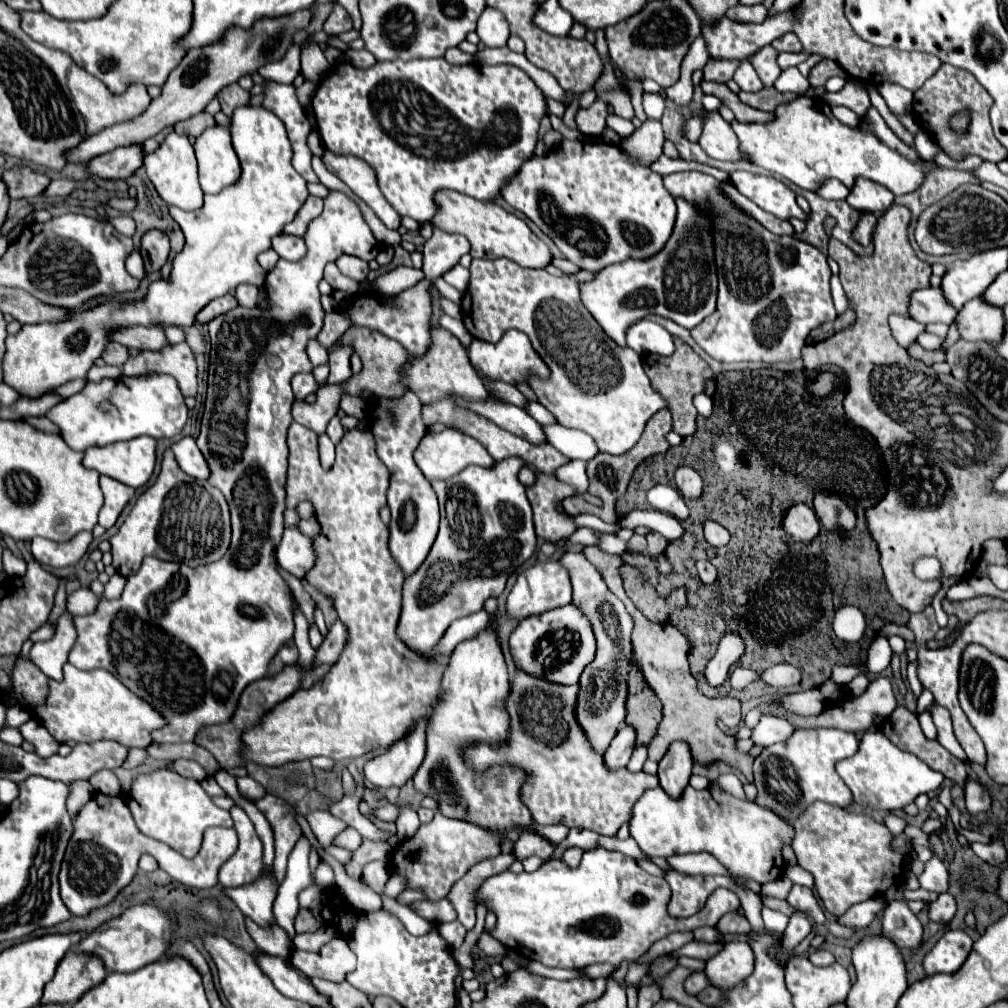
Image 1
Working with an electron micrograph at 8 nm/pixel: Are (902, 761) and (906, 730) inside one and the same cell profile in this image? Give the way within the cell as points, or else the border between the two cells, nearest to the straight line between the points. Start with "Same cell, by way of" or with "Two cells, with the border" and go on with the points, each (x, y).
Two cells, with the border (877, 728), (897, 748), (905, 752), (912, 752), (917, 758), (926, 762), (929, 768), (940, 772), (944, 777)

